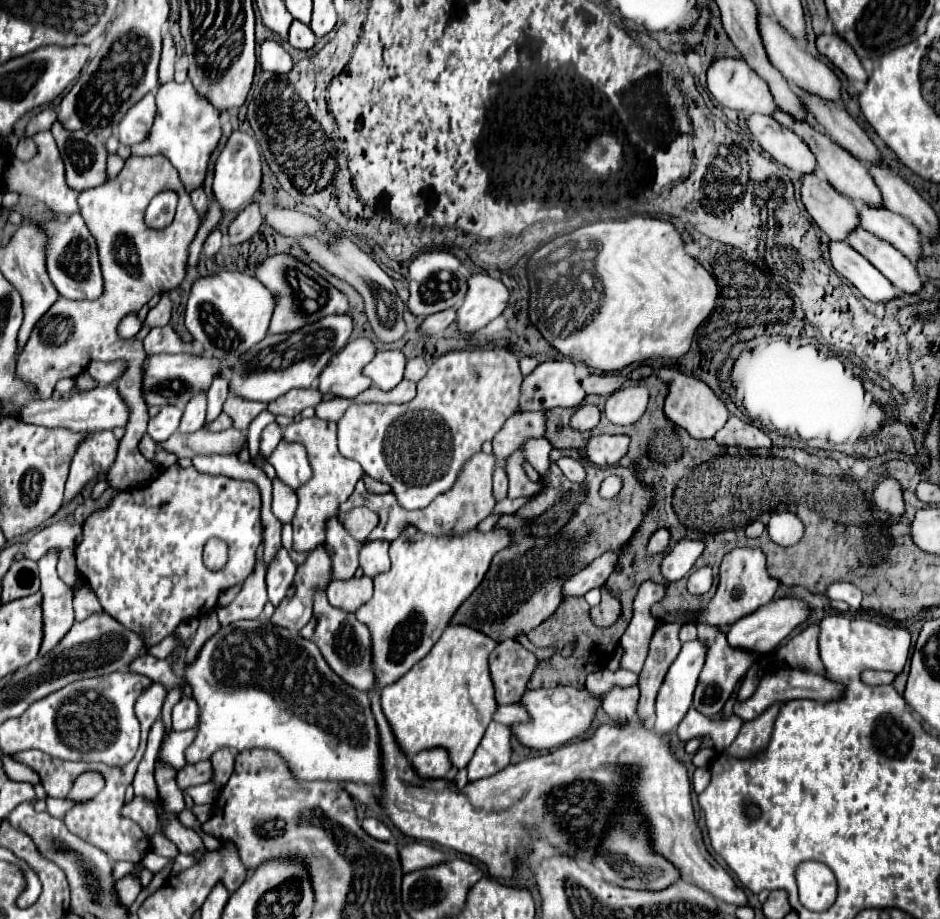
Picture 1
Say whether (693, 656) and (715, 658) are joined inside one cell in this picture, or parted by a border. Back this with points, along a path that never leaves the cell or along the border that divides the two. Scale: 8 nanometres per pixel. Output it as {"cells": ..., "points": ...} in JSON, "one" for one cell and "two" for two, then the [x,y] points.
{"cells":"two","points":[[693,706],[693,696],[695,693],[695,688],[705,663],[705,656],[707,651],[705,645],[698,639]]}

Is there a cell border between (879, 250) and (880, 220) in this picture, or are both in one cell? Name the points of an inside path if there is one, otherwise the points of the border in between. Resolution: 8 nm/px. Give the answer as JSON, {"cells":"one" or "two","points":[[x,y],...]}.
{"cells":"two","points":[[859,226],[876,235],[882,241],[887,241],[890,245],[896,247],[898,251],[901,251],[910,258]]}

